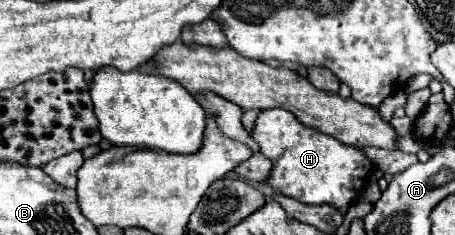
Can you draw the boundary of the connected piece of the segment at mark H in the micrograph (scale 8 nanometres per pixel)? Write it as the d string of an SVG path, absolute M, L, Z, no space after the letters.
M269 108L269 110L261 110L257 120L255 120L255 126L253 126L253 140L259 144L259 150L271 160L273 164L273 170L267 178L267 186L271 186L277 194L283 194L283 196L289 196L289 198L295 198L303 204L335 204L341 212L347 212L349 204L361 194L363 186L367 184L367 178L373 170L373 164L371 160L367 160L357 148L353 146L347 146L347 144L341 144L339 140L315 130L315 128L309 128L309 126L303 126L295 120L295 116L291 116L291 112L283 110L283 108Z

